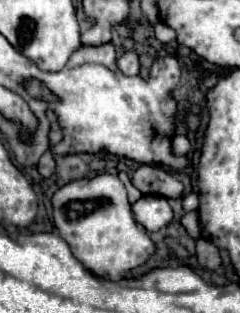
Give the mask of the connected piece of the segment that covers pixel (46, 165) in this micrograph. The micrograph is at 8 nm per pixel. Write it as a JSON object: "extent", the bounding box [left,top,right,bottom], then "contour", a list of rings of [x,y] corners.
{"extent":[37,150,56,176],"contour":[[[50,150],[42,154],[42,158],[40,158],[40,162],[37,165],[37,170],[42,176],[52,176],[52,172],[56,170],[56,162],[54,162],[54,156],[52,156]]]}

